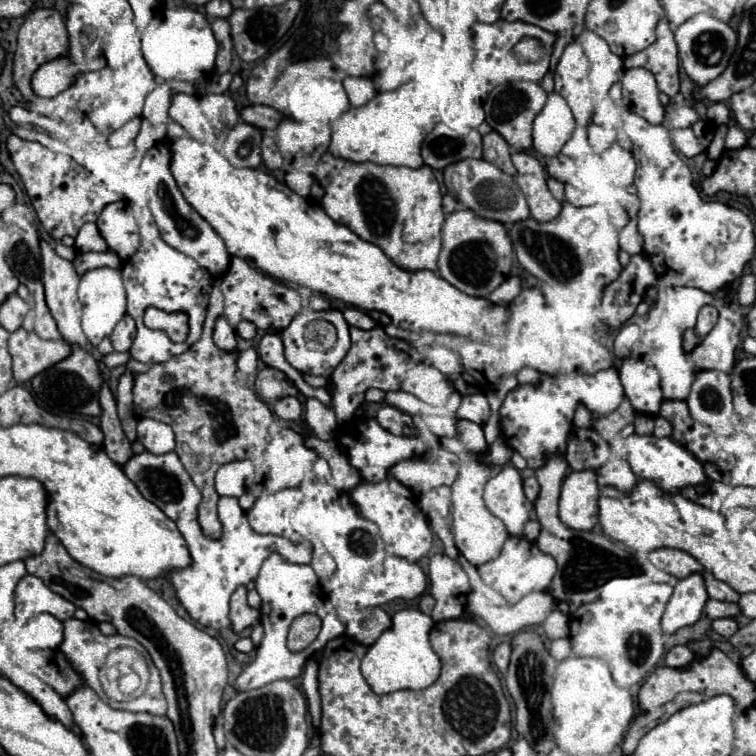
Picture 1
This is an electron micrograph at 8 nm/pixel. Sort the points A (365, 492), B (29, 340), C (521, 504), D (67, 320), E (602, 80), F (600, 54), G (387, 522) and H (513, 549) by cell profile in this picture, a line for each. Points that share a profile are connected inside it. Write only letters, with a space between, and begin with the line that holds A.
A G
B
C
D
E F
H

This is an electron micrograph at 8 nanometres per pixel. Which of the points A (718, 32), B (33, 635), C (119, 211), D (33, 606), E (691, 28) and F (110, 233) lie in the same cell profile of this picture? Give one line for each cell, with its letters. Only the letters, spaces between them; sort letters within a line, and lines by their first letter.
A E
B
C F
D

